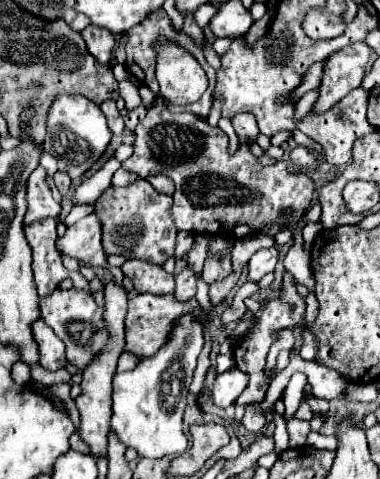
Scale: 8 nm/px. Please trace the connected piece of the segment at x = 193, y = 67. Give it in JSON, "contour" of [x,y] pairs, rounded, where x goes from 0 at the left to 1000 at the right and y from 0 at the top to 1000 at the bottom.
{"contour":[[[416,79],[405,109],[421,200],[474,221],[526,209],[547,184],[547,163],[511,113],[442,79]]]}

